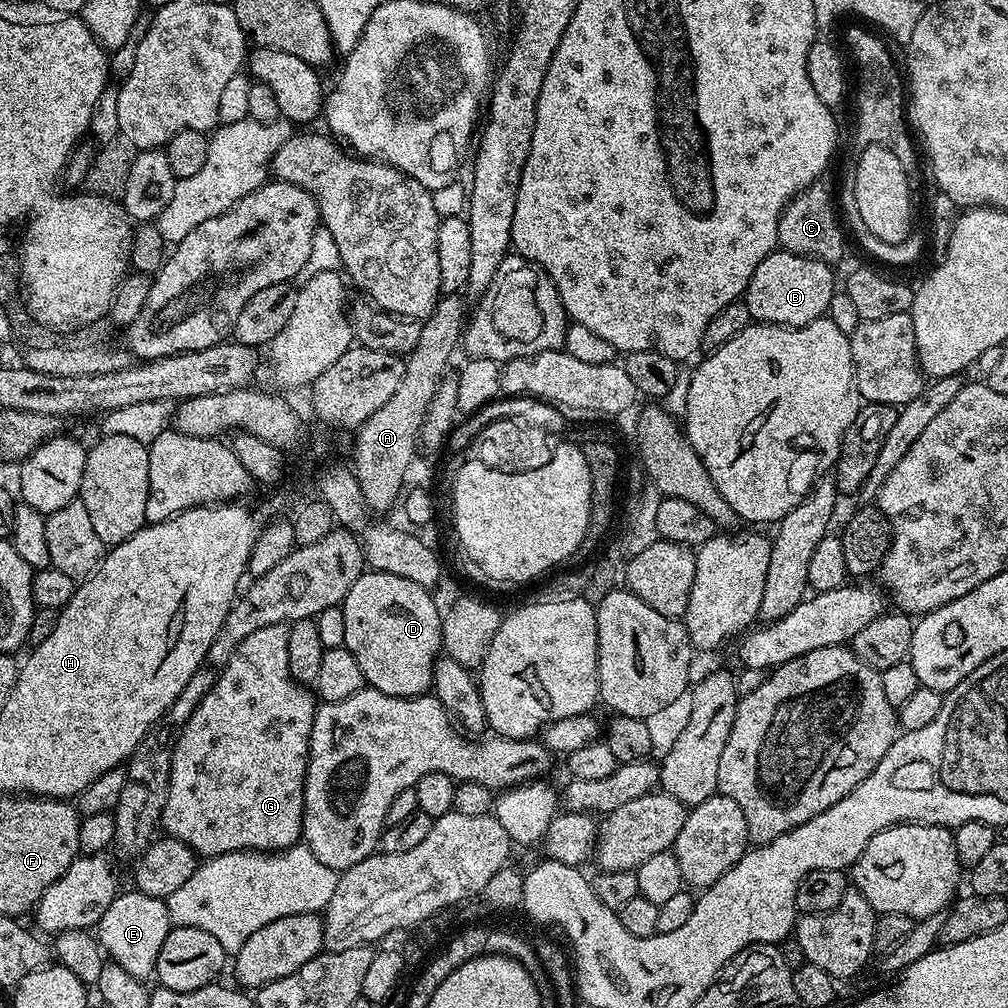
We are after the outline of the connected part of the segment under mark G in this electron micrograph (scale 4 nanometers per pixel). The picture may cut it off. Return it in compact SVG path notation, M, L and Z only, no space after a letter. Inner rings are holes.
M287 623L262 626L250 634L236 648L236 653L230 658L226 670L214 682L210 694L202 698L202 702L190 714L190 718L180 729L176 745L172 747L172 765L170 766L170 790L164 807L162 828L167 835L178 838L190 846L197 857L211 858L221 856L227 852L283 852L297 847L304 835L304 779L308 769L308 751L310 750L310 734L314 726L314 714L318 707L318 700L311 691L308 692L303 683L292 677L290 662L288 661L289 625Z

